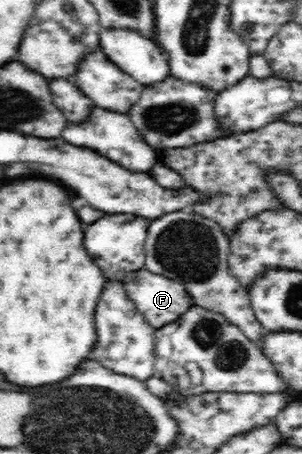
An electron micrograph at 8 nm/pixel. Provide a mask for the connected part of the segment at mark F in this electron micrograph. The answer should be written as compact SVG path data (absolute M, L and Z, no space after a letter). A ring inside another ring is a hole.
M145 267L127 272L123 284L127 288L127 296L135 303L137 310L143 313L145 320L156 329L177 321L193 306L191 295L182 284L161 274L155 274Z

